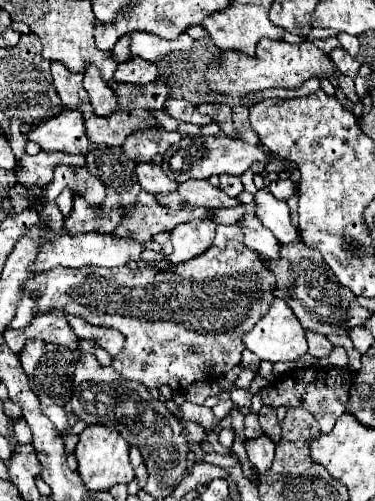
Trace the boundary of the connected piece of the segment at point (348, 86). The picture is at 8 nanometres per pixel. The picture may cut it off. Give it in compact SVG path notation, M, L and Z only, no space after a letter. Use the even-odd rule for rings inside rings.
M340 73L337 74L337 77L339 86L341 86L341 90L345 92L345 96L347 96L353 104L357 104L357 102L359 102L359 96L357 96L357 92L355 92L354 80Z

